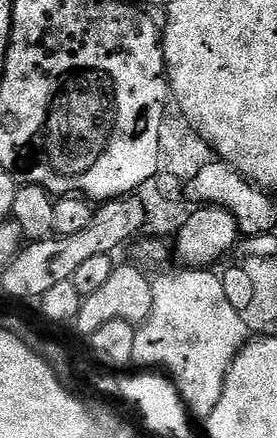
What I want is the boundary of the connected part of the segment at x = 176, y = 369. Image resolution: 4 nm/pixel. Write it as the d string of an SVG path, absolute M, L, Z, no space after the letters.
M188 267L180 271L152 278L153 310L147 320L136 326L133 365L149 371L164 370L192 416L208 419L215 403L219 403L219 395L223 395L229 365L250 340L251 331L243 323L242 313L227 303L216 272Z

